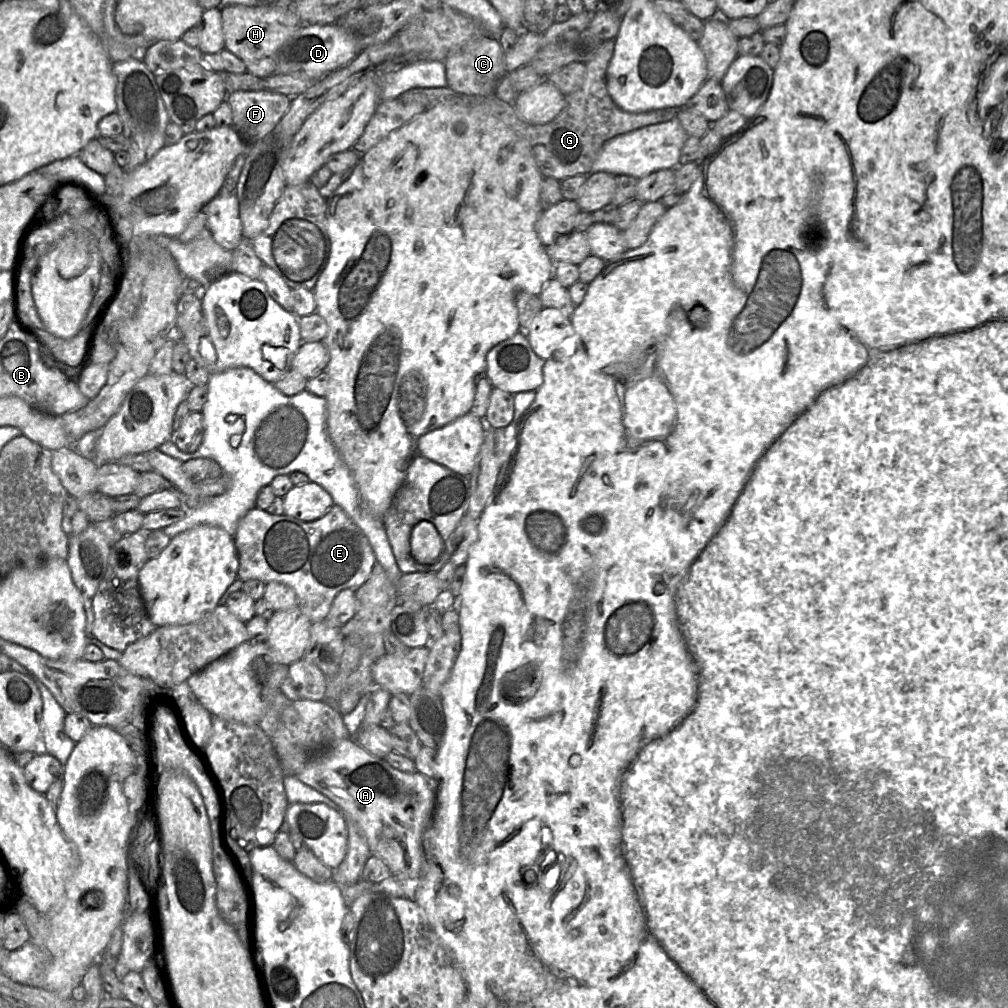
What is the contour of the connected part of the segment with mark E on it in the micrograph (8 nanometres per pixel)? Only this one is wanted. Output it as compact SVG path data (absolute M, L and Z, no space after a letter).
M333 505L321 518L305 522L286 514L273 515L255 507L239 521L234 536L239 558L238 578L243 582L257 579L290 586L297 594L298 607L312 623L324 621L336 595L344 589L357 590L368 579L377 563L369 539L362 529L338 505Z

